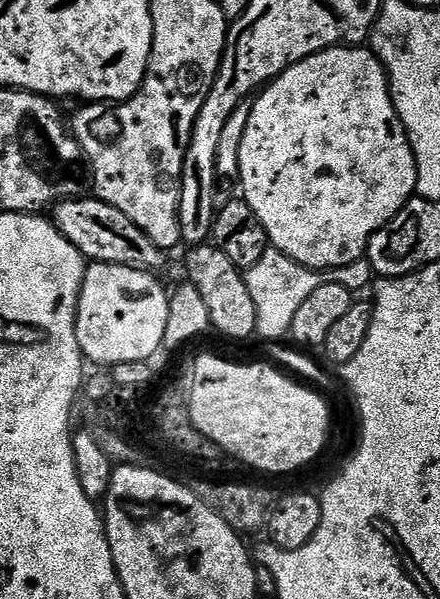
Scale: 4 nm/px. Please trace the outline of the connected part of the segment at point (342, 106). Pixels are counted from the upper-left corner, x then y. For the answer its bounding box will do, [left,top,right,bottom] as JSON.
[238,46,417,270]

